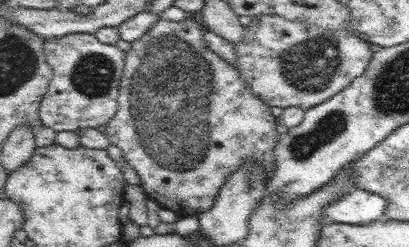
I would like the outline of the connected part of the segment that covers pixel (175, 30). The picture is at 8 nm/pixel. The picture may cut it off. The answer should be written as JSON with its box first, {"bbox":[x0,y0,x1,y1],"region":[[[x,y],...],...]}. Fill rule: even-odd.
{"bbox":[106,17,279,217],"region":[[[160,17],[142,37],[131,42],[120,81],[118,110],[106,124],[111,145],[120,148],[126,162],[140,177],[140,184],[148,198],[179,217],[198,216],[198,213],[208,211],[228,175],[238,170],[248,157],[256,157],[260,161],[268,173],[266,180],[276,169],[274,145],[279,140],[278,119],[272,115],[262,97],[250,91],[238,68],[208,48],[204,39],[205,27],[197,17],[179,22]]]}

